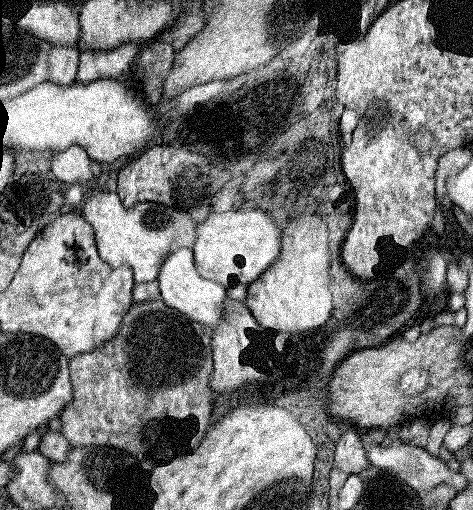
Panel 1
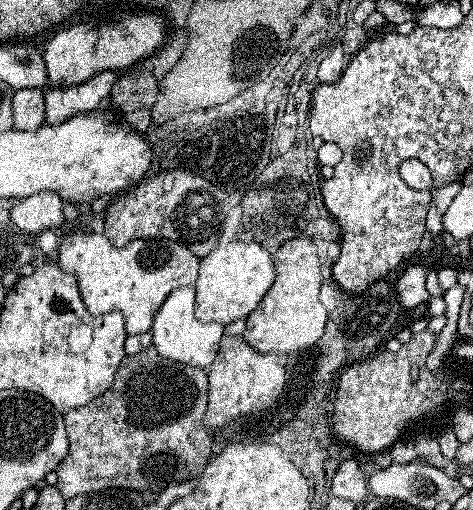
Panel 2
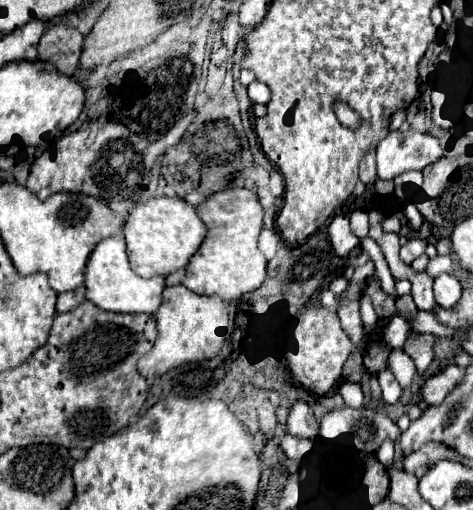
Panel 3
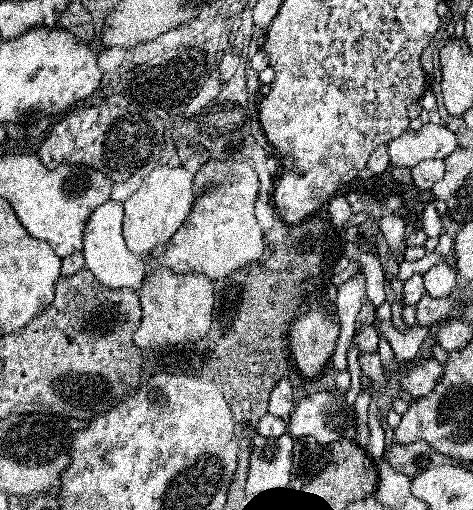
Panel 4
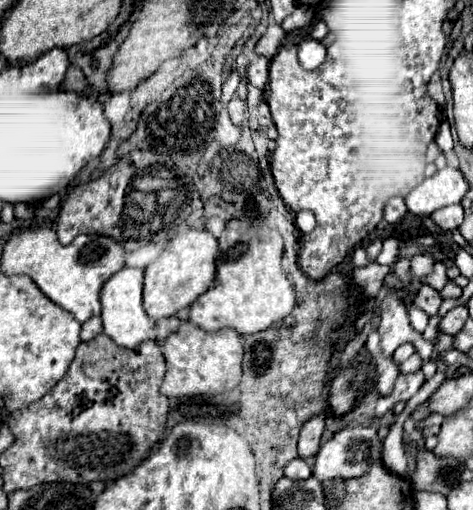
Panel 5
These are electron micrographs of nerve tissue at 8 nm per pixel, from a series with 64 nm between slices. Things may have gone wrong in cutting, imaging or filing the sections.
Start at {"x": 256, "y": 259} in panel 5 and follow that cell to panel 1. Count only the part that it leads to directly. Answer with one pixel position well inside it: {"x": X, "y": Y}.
{"x": 295, "y": 298}

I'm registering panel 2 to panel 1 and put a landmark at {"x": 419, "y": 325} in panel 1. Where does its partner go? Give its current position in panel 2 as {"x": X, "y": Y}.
{"x": 400, "y": 333}

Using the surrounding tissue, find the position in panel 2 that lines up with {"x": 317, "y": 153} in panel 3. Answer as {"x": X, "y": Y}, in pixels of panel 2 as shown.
{"x": 377, "y": 208}

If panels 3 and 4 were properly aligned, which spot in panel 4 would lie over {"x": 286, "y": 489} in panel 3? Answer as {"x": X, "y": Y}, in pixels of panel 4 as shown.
{"x": 258, "y": 473}

